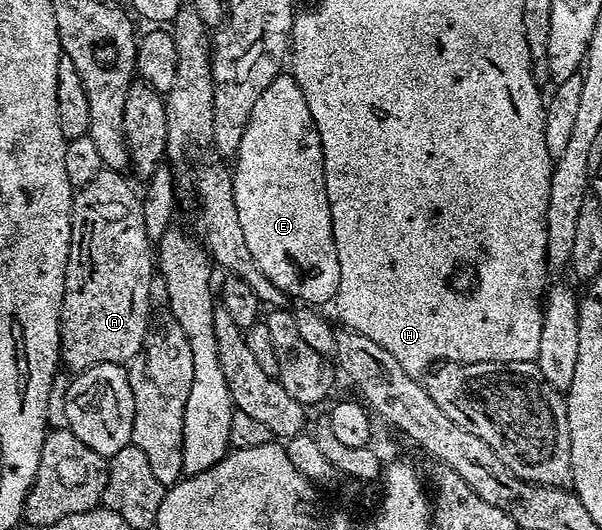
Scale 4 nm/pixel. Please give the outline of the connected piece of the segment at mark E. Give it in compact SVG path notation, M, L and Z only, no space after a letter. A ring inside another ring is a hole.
M282 72L278 74L259 100L255 100L255 108L251 108L251 120L243 132L243 140L239 142L237 157L231 166L233 172L233 183L235 184L235 204L239 207L239 220L243 227L243 236L247 239L247 249L259 264L259 272L275 284L290 299L302 298L300 301L305 304L321 304L317 302L332 303L337 296L339 288L339 256L335 252L335 236L333 235L333 221L331 220L331 204L327 200L327 180L323 168L323 144L319 140L319 132L313 126L311 108L307 108L307 96L303 96L303 88L294 80L292 73Z

